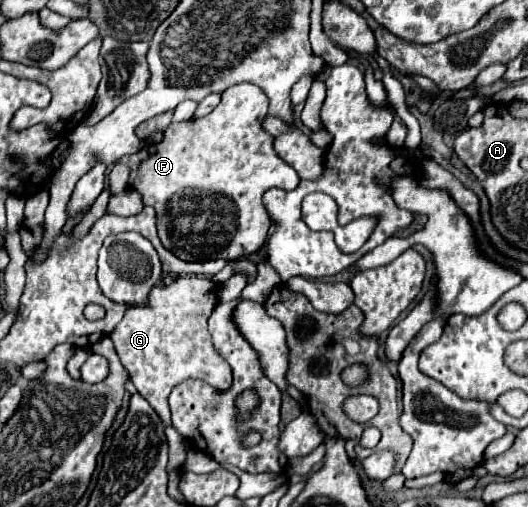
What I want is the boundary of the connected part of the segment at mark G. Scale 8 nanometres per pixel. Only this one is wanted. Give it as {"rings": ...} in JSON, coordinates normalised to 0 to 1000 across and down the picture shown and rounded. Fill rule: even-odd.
{"rings":[[[339,546],[324,562],[294,562],[278,598],[244,606],[229,637],[206,661],[252,759],[313,838],[324,834],[316,783],[335,755],[350,748],[381,748],[417,773],[439,757],[438,724],[403,688],[400,661],[392,653],[392,629],[407,602],[407,558],[400,558],[400,550]]]}

